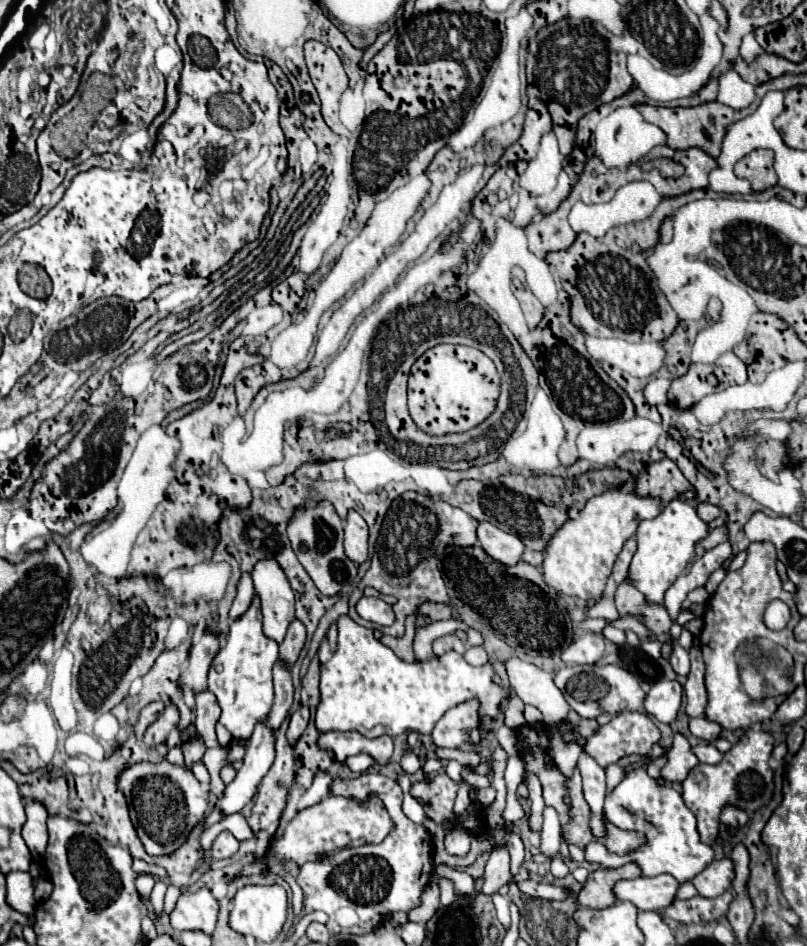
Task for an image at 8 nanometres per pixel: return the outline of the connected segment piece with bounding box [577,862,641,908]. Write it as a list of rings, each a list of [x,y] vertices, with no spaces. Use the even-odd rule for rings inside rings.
[[[635,862],[615,870],[609,868],[595,870],[589,874],[583,890],[577,894],[577,902],[581,904],[581,908],[609,908],[617,902],[613,894],[615,882],[623,878],[637,878],[637,876],[641,876],[641,868]]]

